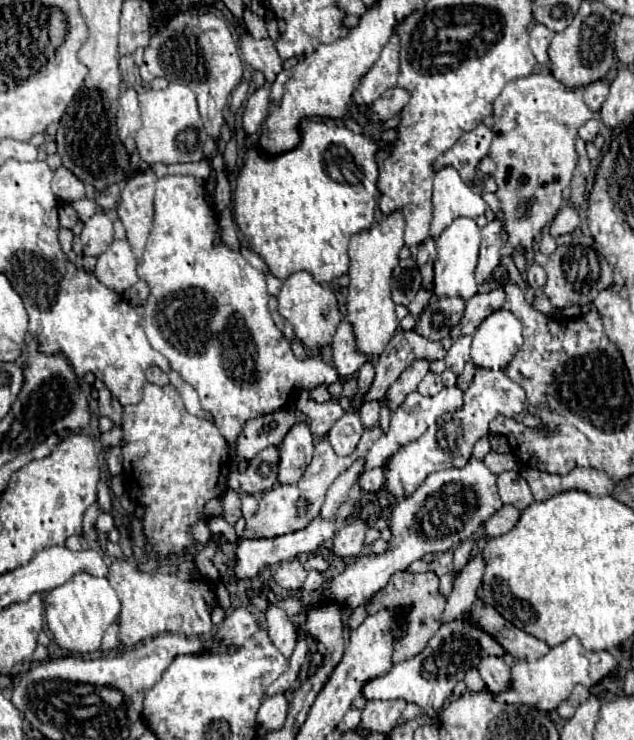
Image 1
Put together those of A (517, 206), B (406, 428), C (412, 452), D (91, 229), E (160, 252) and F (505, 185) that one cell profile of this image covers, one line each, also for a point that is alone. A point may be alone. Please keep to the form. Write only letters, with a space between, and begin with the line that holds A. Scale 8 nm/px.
A F
B
C
D
E

